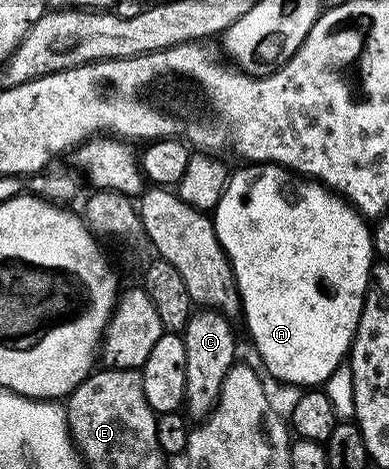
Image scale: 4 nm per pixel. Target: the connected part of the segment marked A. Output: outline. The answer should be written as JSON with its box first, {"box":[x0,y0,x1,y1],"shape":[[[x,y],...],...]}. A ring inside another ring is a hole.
{"box":[212,164,373,386],"shape":[[[247,164],[241,166],[228,177],[221,201],[213,209],[212,220],[215,233],[222,248],[230,259],[234,270],[235,281],[238,284],[242,319],[245,318],[247,330],[251,340],[259,352],[270,374],[284,380],[287,384],[303,384],[299,386],[323,386],[333,374],[333,370],[344,363],[350,353],[351,341],[355,338],[355,331],[363,313],[363,299],[367,297],[367,285],[371,278],[373,267],[373,249],[371,247],[371,228],[368,221],[359,215],[358,210],[348,204],[338,192],[320,184],[314,178],[297,178],[290,168],[283,168],[279,164]]]}

